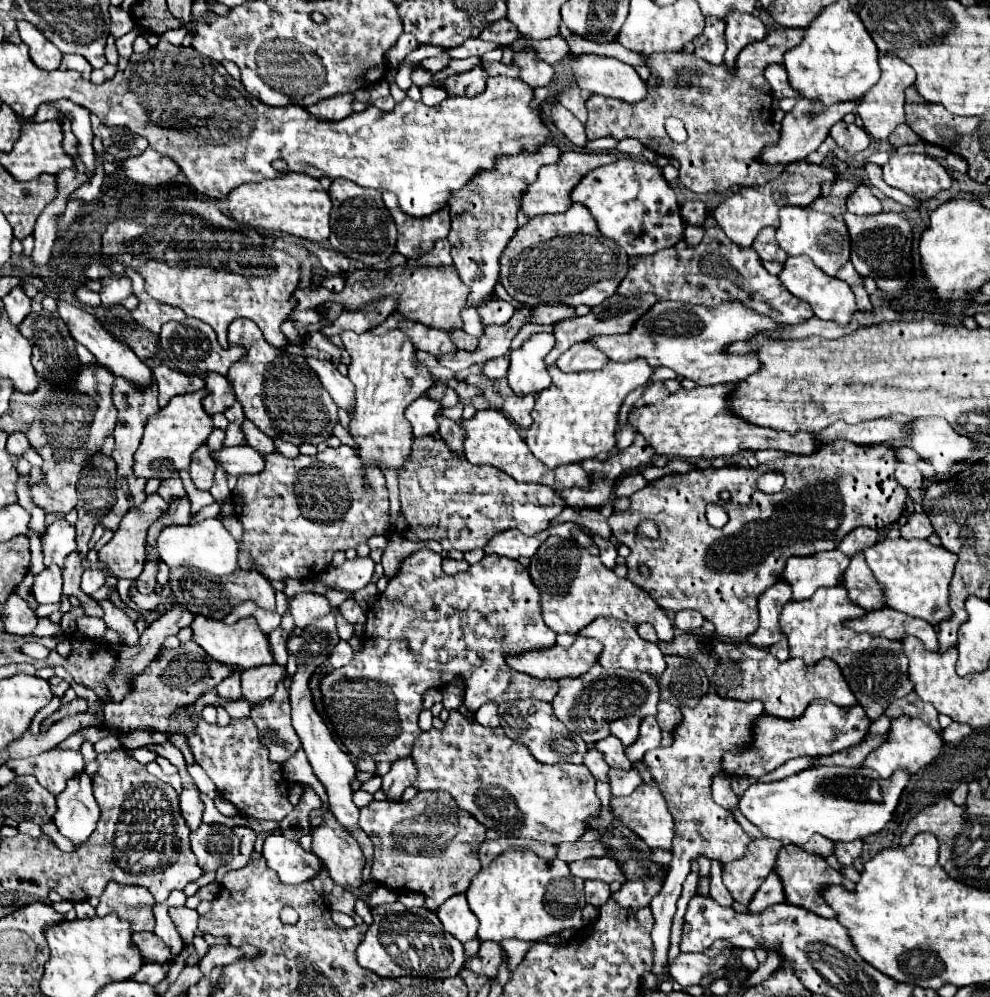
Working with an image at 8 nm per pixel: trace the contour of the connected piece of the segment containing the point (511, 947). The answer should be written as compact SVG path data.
M509 939L501 942L502 947L507 952L508 970L510 973L521 963L526 952L533 946L535 942L516 941L517 939Z

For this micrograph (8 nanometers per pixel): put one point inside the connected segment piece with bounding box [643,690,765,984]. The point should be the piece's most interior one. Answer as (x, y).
(685, 771)

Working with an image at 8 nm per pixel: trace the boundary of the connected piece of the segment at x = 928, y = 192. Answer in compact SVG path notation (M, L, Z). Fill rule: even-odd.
M893 154L883 166L883 178L889 186L899 188L921 202L935 198L953 184L939 160L925 154Z

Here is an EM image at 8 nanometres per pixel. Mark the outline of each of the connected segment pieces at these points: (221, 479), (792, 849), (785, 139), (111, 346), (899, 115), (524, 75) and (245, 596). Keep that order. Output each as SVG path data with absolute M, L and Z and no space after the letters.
M215 460L215 464L217 464L217 470L215 470L215 482L213 482L213 486L211 486L211 494L213 494L213 498L215 498L217 502L227 502L227 498L231 496L231 490L227 488L227 474L225 474L225 470L219 466L217 460Z
M787 844L779 850L779 856L777 856L777 864L775 864L775 870L777 874L781 876L783 880L783 886L785 886L785 896L787 896L787 904L793 904L793 906L801 906L813 914L819 914L823 918L835 918L835 910L831 910L831 906L825 902L823 898L823 890L827 886L833 886L833 884L839 884L843 886L845 890L853 890L853 882L849 884L847 878L833 870L825 858L817 856L817 854L809 854L807 850L795 846L795 844Z
M799 98L797 104L795 104L795 108L789 114L785 114L785 118L781 122L783 128L781 128L779 142L773 144L771 150L767 150L767 148L763 150L763 154L765 154L763 160L769 162L769 164L777 162L777 164L785 164L787 166L791 162L807 158L807 154L815 152L819 148L819 144L827 138L829 128L835 122L843 120L845 114L853 112L853 108L855 108L853 102L841 102L841 104L835 104L835 106L827 106L827 110L815 110L815 106L811 106L811 102L805 102L805 98Z
M59 300L59 316L61 316L63 322L67 324L67 328L71 330L71 336L73 336L79 344L83 344L83 346L95 356L95 360L97 360L99 366L111 370L115 376L121 376L121 378L131 380L131 382L137 384L139 388L151 386L151 382L153 382L153 372L151 372L151 368L149 368L145 362L141 362L141 360L139 360L123 342L119 342L109 330L105 330L103 324L101 324L93 314L89 314L89 312L85 312L85 310L81 310L81 308L75 308L75 306L69 304L69 302Z
M879 56L879 66L881 66L881 78L879 82L859 100L857 114L863 120L863 128L867 134L871 134L877 140L887 140L889 134L905 122L905 112L903 112L903 100L905 100L905 90L915 82L915 70L907 62L903 62L897 56Z
M521 50L513 58L521 66L521 80L529 86L548 85L548 64L539 60L533 50Z
M171 570L171 590L177 598L179 604L187 606L187 610L193 610L193 614L203 614L209 618L221 618L225 614L231 614L235 606L251 600L263 610L275 610L275 588L267 578L257 574L255 570L245 572L245 570L235 570L229 576L213 576L207 572L197 572L197 570Z

